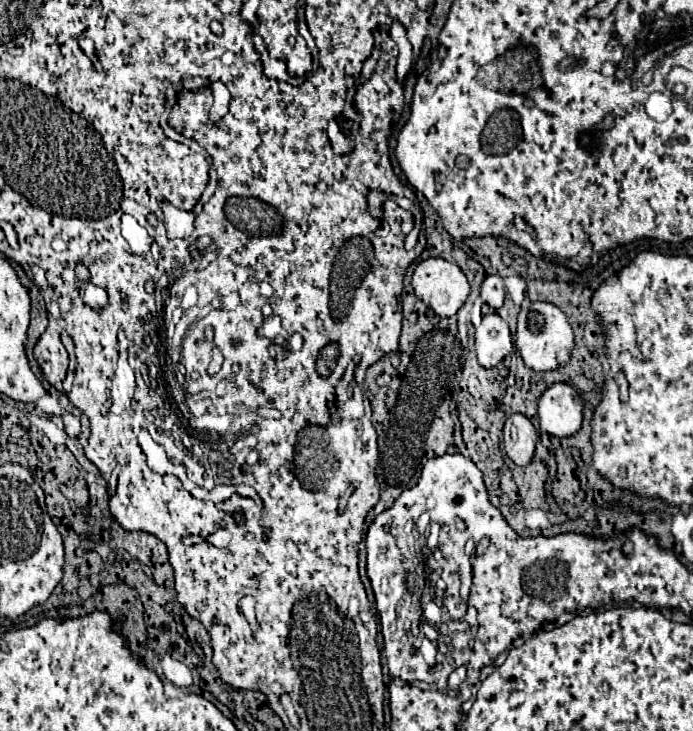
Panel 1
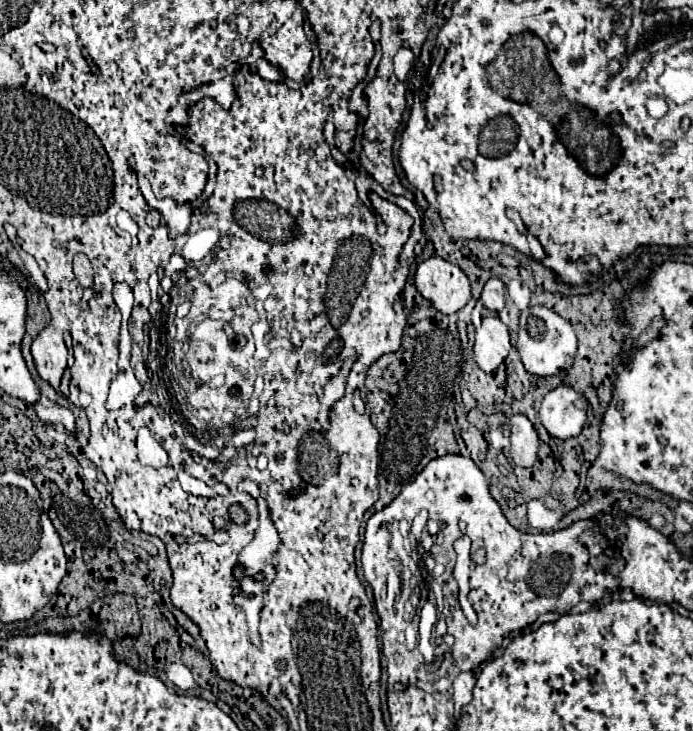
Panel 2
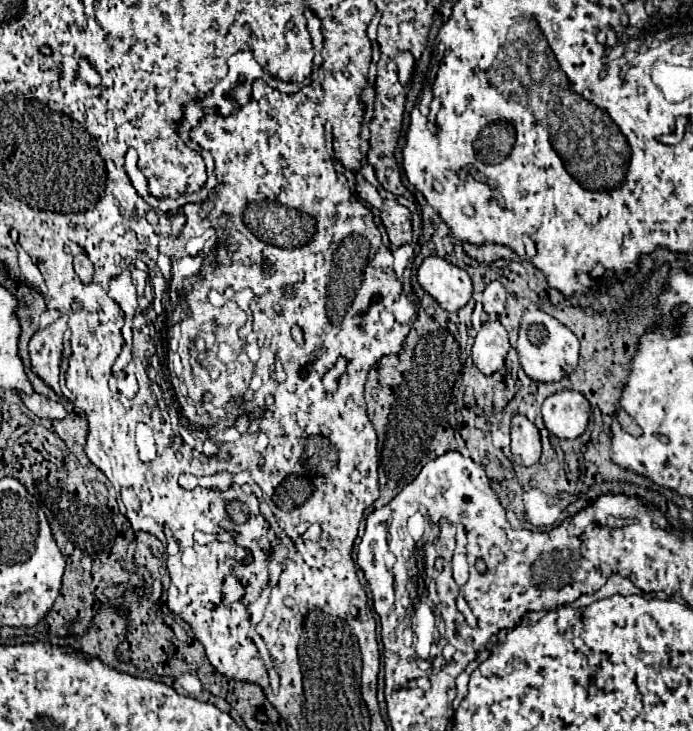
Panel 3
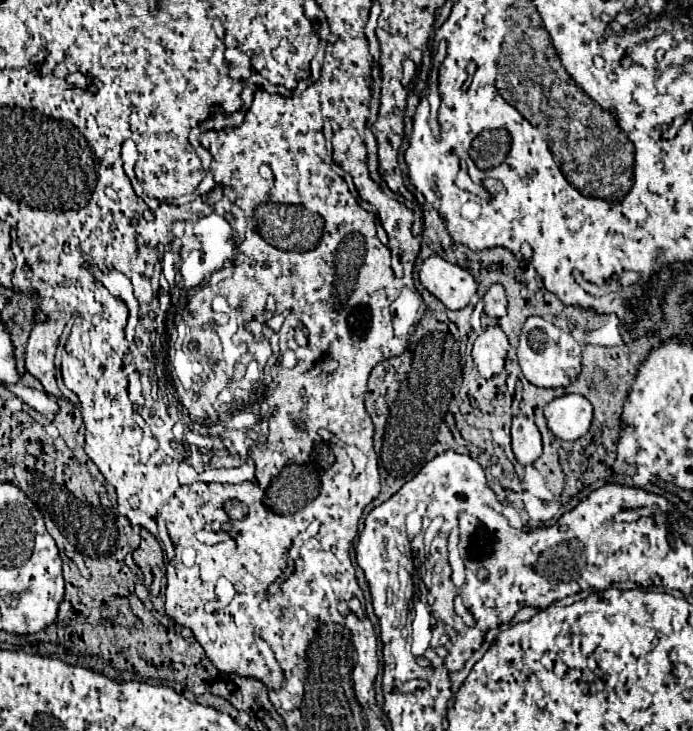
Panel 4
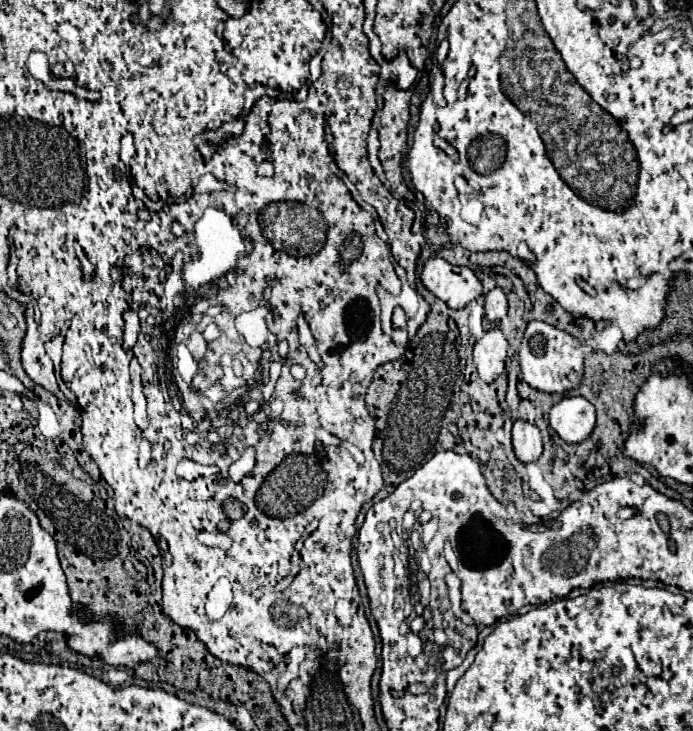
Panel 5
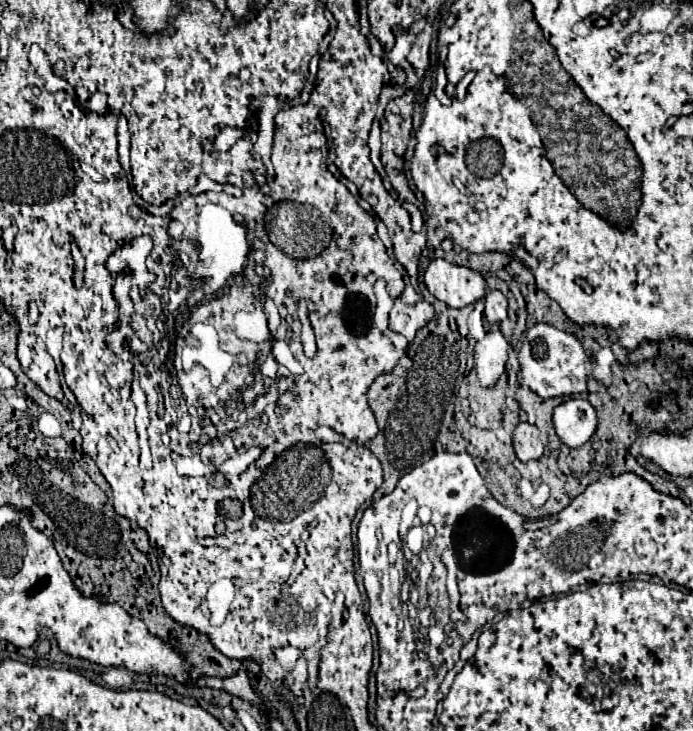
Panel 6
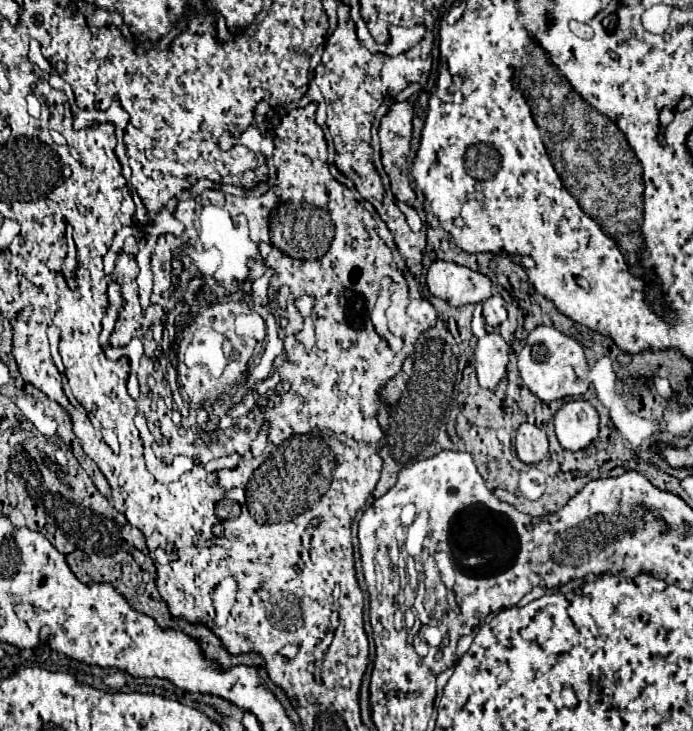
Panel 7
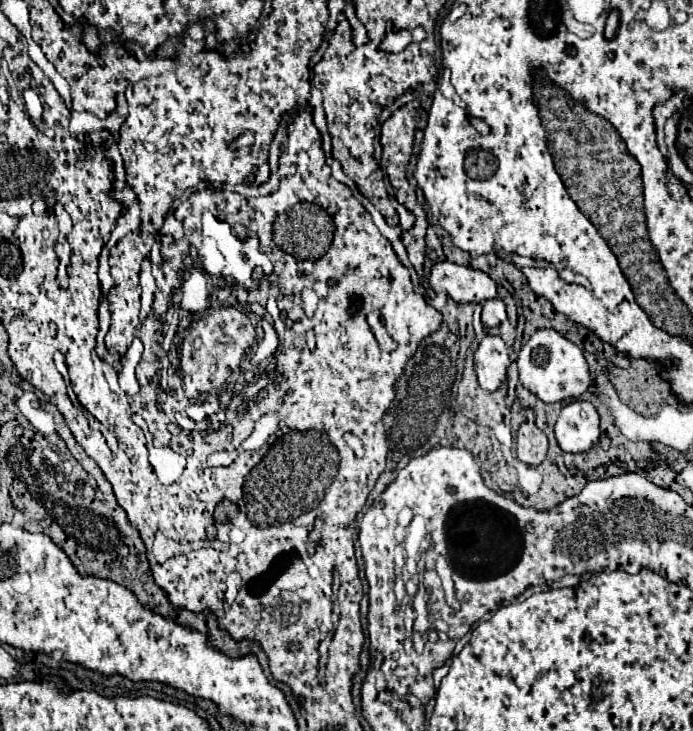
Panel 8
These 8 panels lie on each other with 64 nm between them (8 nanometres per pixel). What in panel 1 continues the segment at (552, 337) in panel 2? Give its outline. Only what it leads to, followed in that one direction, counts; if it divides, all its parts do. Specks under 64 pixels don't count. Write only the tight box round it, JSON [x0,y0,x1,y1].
[516,302,574,372]

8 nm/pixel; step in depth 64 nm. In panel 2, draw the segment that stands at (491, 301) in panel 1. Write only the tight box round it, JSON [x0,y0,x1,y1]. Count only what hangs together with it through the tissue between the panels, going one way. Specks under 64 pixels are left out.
[482,278,506,312]

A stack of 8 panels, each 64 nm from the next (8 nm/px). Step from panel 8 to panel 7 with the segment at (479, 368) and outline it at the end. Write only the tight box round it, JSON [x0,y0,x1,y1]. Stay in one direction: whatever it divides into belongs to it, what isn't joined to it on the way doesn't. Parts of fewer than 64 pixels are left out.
[474,334,508,388]

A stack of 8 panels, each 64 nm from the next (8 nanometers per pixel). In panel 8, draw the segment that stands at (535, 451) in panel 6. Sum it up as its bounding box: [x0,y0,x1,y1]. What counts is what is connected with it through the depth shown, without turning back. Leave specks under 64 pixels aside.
[516,422,548,466]

